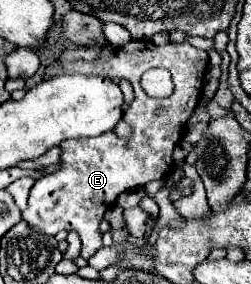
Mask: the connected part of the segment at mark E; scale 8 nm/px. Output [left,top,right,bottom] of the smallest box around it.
[23,41,209,259]

